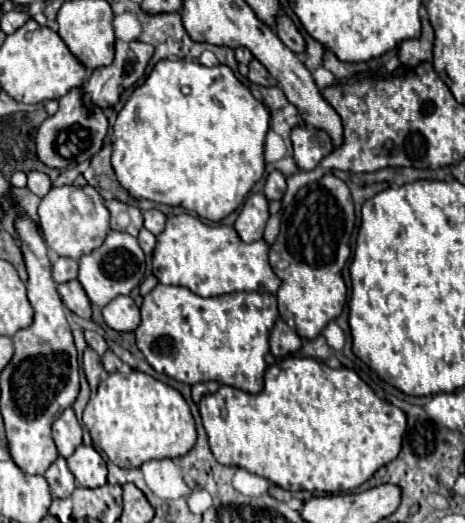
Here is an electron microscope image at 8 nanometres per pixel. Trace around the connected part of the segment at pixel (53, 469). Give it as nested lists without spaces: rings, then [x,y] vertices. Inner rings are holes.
[[[59,457],[47,471],[45,471],[45,479],[51,487],[51,495],[53,497],[69,497],[75,489],[75,477],[69,471],[65,457]]]

